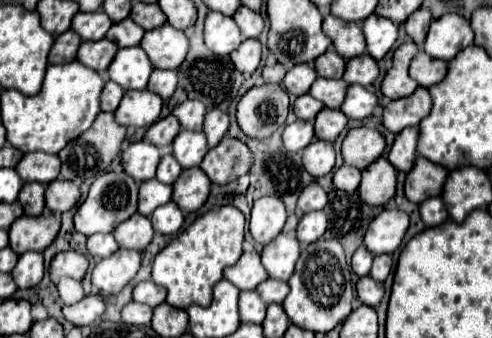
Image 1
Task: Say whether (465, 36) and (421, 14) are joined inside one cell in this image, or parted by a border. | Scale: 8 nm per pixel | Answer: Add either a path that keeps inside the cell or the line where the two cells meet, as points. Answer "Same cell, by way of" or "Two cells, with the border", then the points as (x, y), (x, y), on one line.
Two cells, with the border (423, 50), (423, 46), (428, 31), (430, 30), (430, 25), (432, 24), (433, 19)

